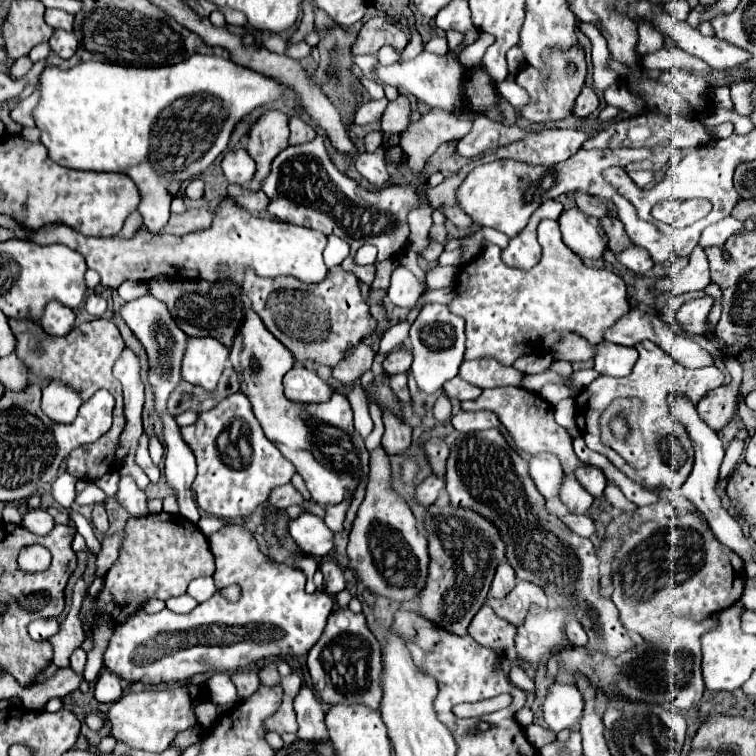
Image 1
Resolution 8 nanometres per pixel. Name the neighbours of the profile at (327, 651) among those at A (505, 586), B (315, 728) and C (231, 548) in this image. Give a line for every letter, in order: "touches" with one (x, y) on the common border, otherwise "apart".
A: apart
B: touches (317, 695)
C: touches (321, 633)

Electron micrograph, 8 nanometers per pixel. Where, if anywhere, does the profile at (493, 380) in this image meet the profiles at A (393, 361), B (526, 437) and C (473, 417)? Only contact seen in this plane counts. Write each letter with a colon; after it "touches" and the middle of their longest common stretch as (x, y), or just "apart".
A: apart
B: touches (502, 386)
C: apart

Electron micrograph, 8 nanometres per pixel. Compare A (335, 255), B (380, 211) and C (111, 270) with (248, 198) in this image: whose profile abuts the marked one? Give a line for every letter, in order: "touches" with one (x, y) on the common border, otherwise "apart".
A: apart
B: touches (269, 200)
C: touches (243, 207)

